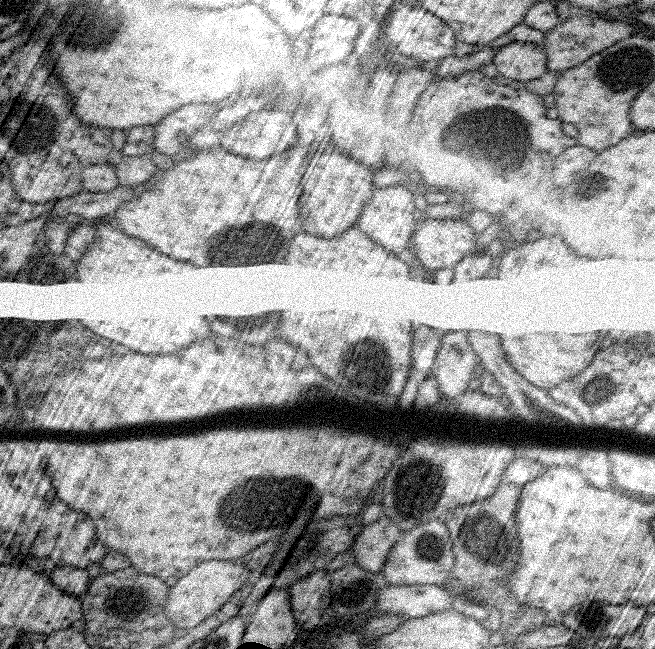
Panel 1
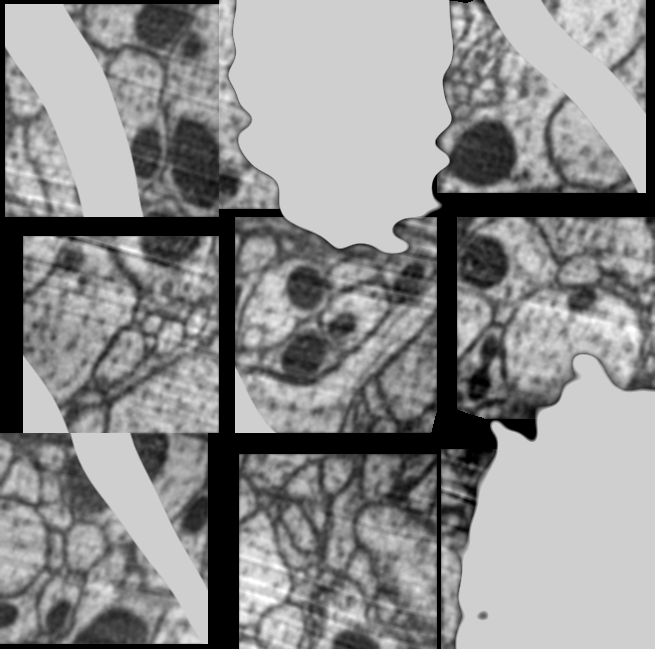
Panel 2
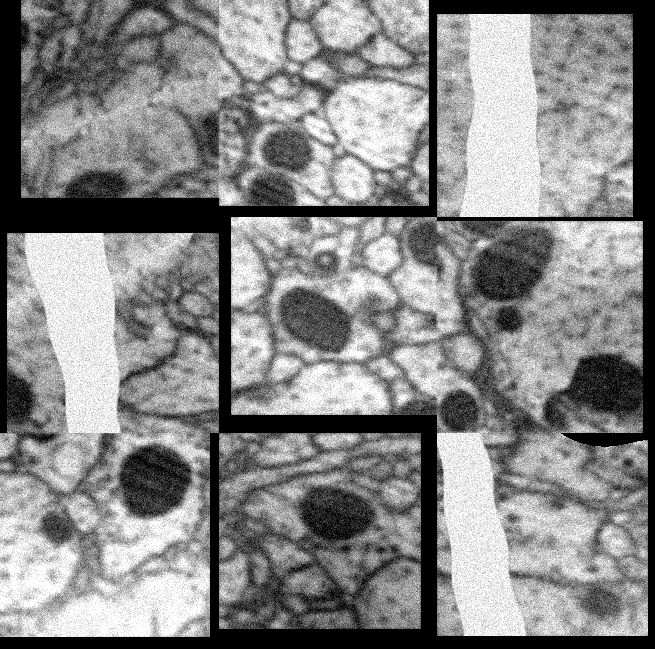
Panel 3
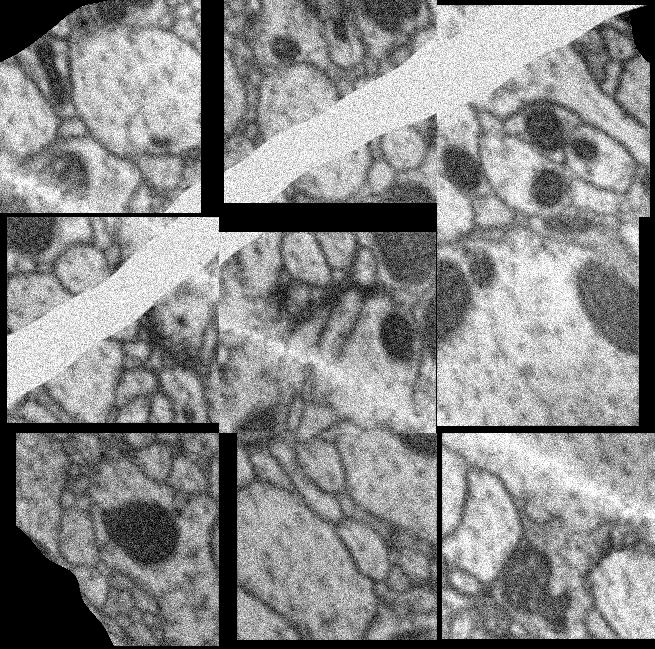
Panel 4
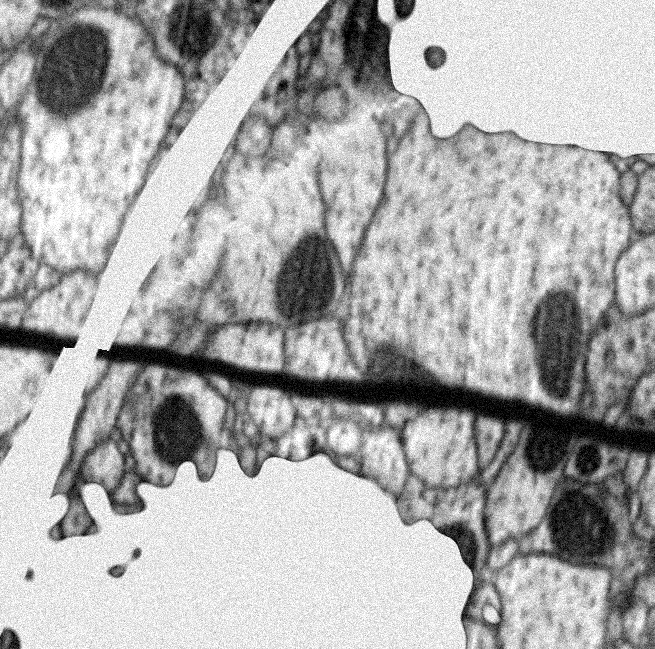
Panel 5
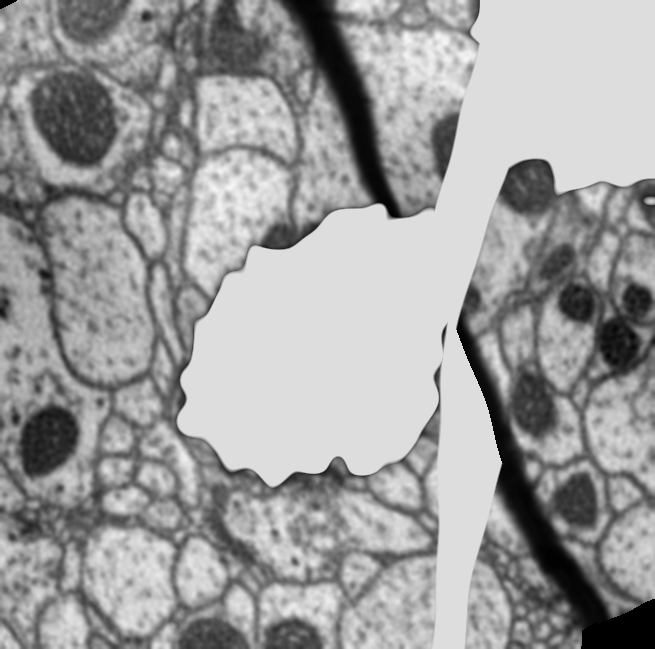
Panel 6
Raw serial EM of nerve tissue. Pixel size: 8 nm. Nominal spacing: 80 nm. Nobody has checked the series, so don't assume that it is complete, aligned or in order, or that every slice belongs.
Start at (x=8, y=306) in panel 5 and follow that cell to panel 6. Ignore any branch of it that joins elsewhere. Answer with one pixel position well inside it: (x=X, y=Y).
(x=115, y=470)

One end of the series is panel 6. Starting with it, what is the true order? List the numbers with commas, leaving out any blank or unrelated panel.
6, 4, 2, 3, 1, 5

